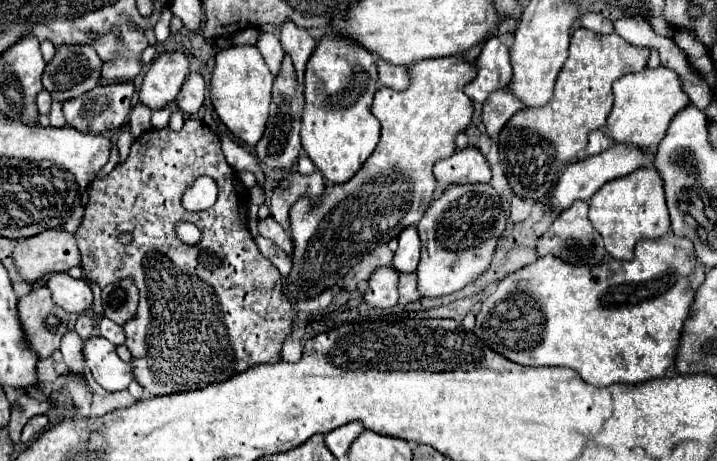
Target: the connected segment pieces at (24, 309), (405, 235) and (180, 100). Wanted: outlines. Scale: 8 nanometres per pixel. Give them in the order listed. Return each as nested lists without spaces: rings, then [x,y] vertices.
[[[45,286],[19,298],[17,312],[29,348],[39,360],[49,358],[59,348],[59,340],[69,326],[69,314],[51,300]]]
[[[409,226],[399,234],[399,248],[391,264],[397,268],[397,272],[415,272],[419,264],[419,252],[421,252],[419,234],[413,226]]]
[[[191,72],[185,80],[185,84],[181,86],[181,92],[177,96],[177,106],[181,112],[185,114],[195,114],[205,100],[205,80],[201,74]]]

